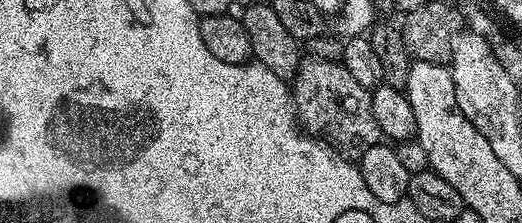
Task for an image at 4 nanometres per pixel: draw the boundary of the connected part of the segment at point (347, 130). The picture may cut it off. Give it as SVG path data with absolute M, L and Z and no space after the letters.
M313 57L300 61L293 77L293 87L296 90L295 113L298 121L316 139L324 143L327 141L326 145L338 151L343 158L358 160L371 146L380 145L381 135L377 128L377 120L373 120L371 90L357 84L357 80L349 76L342 62Z

